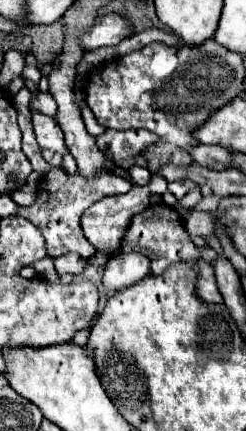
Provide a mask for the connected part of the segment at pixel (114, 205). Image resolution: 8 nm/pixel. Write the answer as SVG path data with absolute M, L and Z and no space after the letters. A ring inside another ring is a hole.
M153 173L151 175L151 181L143 187L139 185L133 185L133 189L125 195L117 195L117 197L105 197L101 201L97 201L95 205L91 205L83 217L81 217L81 227L83 227L83 233L85 237L91 241L91 245L97 249L97 253L105 253L105 255L115 255L119 251L119 245L121 245L121 239L127 231L127 223L129 219L137 213L137 211L143 211L145 207L149 207L149 195L163 195L168 191L167 181L161 175Z

